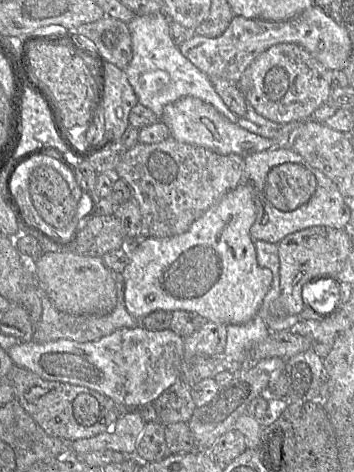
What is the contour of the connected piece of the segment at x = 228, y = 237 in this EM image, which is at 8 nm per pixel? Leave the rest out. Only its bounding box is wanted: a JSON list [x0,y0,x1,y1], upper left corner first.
[122,181,272,325]

